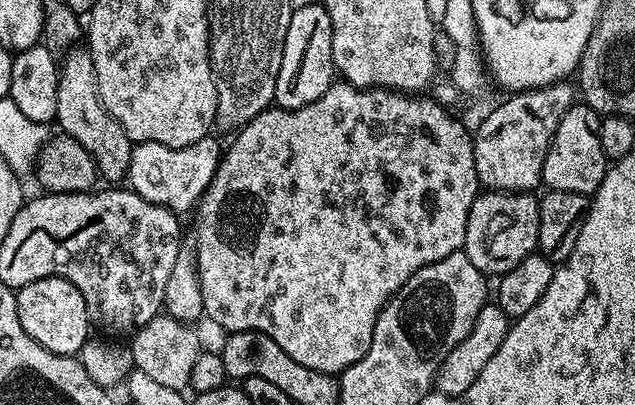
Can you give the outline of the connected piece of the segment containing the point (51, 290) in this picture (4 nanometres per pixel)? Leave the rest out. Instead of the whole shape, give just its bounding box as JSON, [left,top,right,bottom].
[16,275,90,356]

